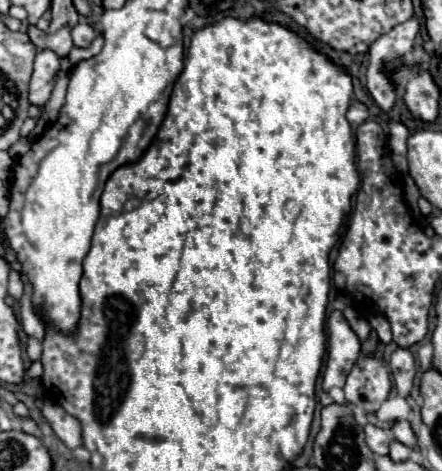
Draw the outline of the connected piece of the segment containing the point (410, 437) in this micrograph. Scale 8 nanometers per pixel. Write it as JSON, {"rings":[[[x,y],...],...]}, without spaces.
{"rings":[[[396,421],[396,423],[392,425],[392,433],[394,433],[396,441],[400,441],[400,443],[404,443],[404,445],[408,445],[408,447],[418,449],[418,445],[416,445],[416,437],[414,437],[414,431],[412,431],[412,427],[410,427],[408,421]]]}

